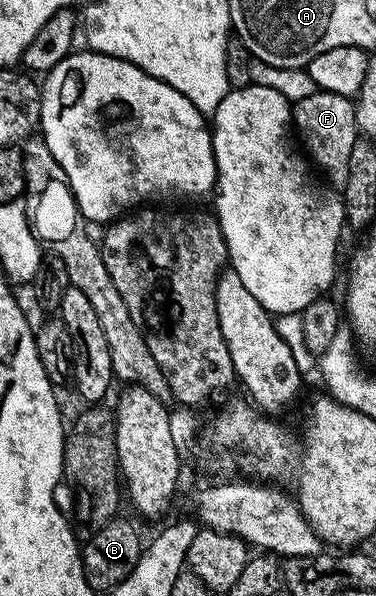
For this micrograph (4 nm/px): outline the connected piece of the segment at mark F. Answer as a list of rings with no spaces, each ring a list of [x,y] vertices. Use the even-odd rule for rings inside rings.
[[[317,89],[311,96],[303,96],[303,100],[292,103],[291,122],[296,133],[297,130],[301,133],[306,152],[313,157],[312,165],[325,173],[324,181],[333,188],[345,186],[352,146],[359,138],[354,99]]]

